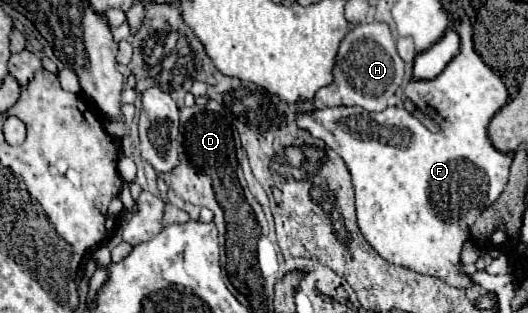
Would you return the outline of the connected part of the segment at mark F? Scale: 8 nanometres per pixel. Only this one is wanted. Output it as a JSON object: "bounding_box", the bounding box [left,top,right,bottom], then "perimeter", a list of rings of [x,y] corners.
{"bounding_box":[297,21,511,289],"perimeter":[[[463,21],[457,28],[459,53],[447,63],[443,73],[437,79],[413,79],[405,89],[405,95],[417,109],[429,113],[439,123],[441,133],[431,133],[405,107],[387,107],[381,113],[367,113],[365,109],[345,105],[321,107],[297,113],[297,125],[313,137],[323,139],[345,161],[353,179],[359,229],[383,259],[423,275],[439,277],[447,281],[447,285],[467,289],[473,287],[475,281],[465,273],[461,263],[463,243],[469,239],[467,233],[485,203],[493,203],[501,195],[509,177],[511,155],[497,151],[487,137],[489,119],[507,103],[509,93],[503,81],[475,53],[471,23]]]}

